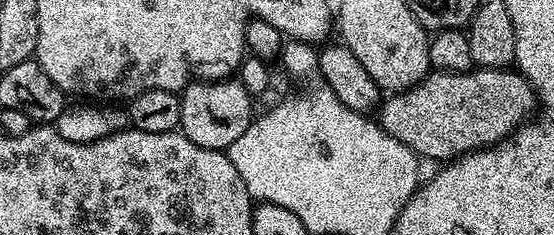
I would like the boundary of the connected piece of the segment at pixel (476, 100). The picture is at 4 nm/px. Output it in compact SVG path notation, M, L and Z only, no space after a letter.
M477 68L471 72L437 72L429 71L424 79L405 92L391 93L379 105L378 123L398 142L402 142L417 157L439 162L451 162L457 156L476 152L479 148L488 148L500 140L512 135L521 124L533 115L538 101L532 85L519 71L506 68Z

